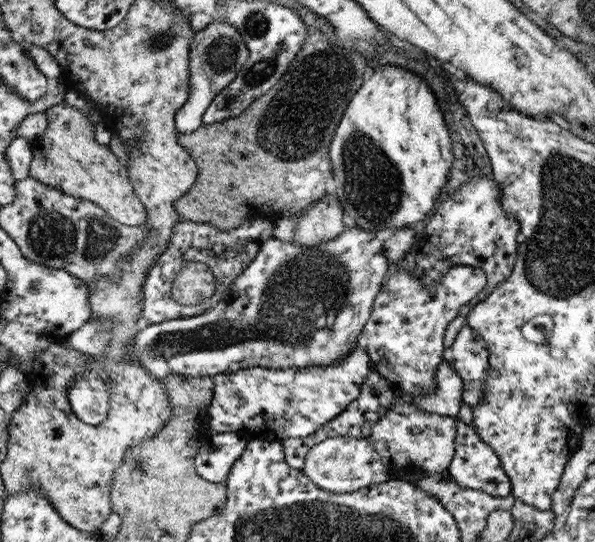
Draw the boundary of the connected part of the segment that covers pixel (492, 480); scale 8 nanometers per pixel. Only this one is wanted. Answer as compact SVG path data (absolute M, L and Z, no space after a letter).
M454 418L454 424L456 428L453 439L454 455L446 468L448 477L452 478L459 488L484 491L485 494L499 498L511 495L511 485L501 468L497 455L488 444L483 443L477 436L473 424L465 425L457 418Z

